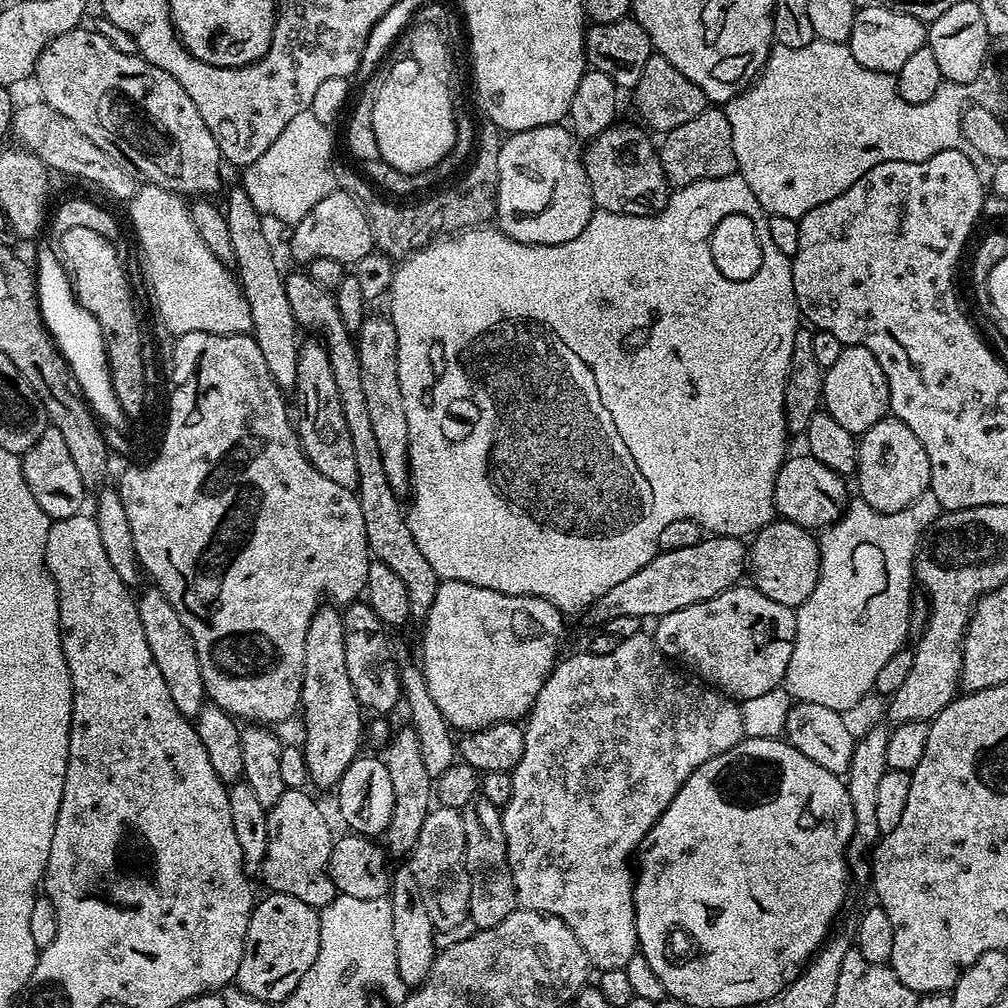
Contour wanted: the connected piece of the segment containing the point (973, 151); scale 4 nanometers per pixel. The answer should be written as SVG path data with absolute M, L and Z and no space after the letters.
M822 40L819 47L820 77L817 80L812 76L805 80L796 76L797 49L776 46L768 53L760 75L726 105L738 174L746 186L754 190L754 198L758 198L768 216L800 221L806 213L814 210L814 206L822 206L825 197L821 194L838 198L838 194L850 190L866 170L882 162L922 162L934 158L934 154L942 150L958 150L970 158L974 170L991 173L993 161L968 142L966 134L962 134L962 114L970 100L969 85L944 80L938 90L934 90L934 98L924 104L911 104L898 94L895 75L862 66L847 44Z

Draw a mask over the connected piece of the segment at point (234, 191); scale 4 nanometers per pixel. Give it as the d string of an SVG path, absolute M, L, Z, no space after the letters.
M243 186L230 189L228 201L223 201L222 207L226 226L230 226L230 242L234 242L234 272L244 292L246 306L250 306L250 334L258 342L258 350L262 350L262 359L274 382L285 390L295 389L302 332L286 299L285 273L280 272L280 264L272 253L272 244L264 229L265 217L255 208Z

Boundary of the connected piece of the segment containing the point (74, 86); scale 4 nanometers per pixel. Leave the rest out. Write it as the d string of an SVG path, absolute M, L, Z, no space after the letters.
M81 26L54 38L48 43L46 50L42 50L36 63L35 80L37 86L40 87L39 99L43 103L58 110L58 114L62 114L62 118L70 118L70 122L74 122L74 126L78 126L78 130L82 130L82 134L86 134L86 138L90 138L90 142L94 142L94 146L98 146L98 150L102 150L102 154L106 154L114 162L118 162L118 166L122 166L133 176L140 178L144 175L143 179L147 183L164 188L170 194L179 194L184 198L215 197L215 192L220 188L220 164L222 165L218 142L214 142L214 134L210 134L210 130L206 130L206 122L202 122L202 114L198 114L198 106L194 106L194 102L190 102L190 94L186 94L186 90L182 90L182 86L178 86L178 82L174 82L174 78L170 78L170 74L166 74L166 70L158 70L158 66L146 62L144 57L139 54L128 55L116 50L102 34L91 27Z

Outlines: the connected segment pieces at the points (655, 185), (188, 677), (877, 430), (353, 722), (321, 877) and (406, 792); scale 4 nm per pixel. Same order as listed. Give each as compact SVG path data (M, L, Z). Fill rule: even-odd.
M616 122L589 139L583 149L584 169L590 182L592 203L599 211L650 216L661 212L666 206L670 185L660 165L658 148L654 140L652 144L653 137L643 127L640 128Z
M148 586L144 593L139 593L136 609L138 618L142 618L142 630L146 633L150 654L154 654L154 663L158 665L158 670L162 670L162 678L166 678L166 690L170 690L174 706L178 706L182 715L195 718L198 710L206 703L206 693L194 638L190 638L186 626L182 626L182 618L178 618L178 610L170 606L170 602L160 593L159 588Z
M891 414L884 416L870 430L862 433L856 450L856 471L854 481L860 487L859 499L868 503L882 514L894 514L906 510L921 494L929 491L930 458L926 458L926 449L918 442L914 430Z
M321 606L310 618L310 630L306 630L306 658L302 670L302 690L299 711L304 712L304 741L308 779L320 788L335 789L346 766L361 755L360 739L366 736L366 720L360 717L362 707L350 686L350 674L346 674L346 630L344 613L336 606Z
M285 788L282 798L268 809L268 841L266 858L259 875L264 876L269 893L281 892L317 910L326 907L338 893L328 877L328 859L332 853L334 835L328 829L324 812L302 788Z
M403 726L391 735L387 743L388 756L384 760L386 770L390 770L390 782L394 786L394 814L388 823L387 832L382 840L393 857L408 854L421 833L423 820L434 804L434 777L427 771L422 759L422 749L418 734L410 726ZM385 840L385 841L384 841ZM388 843L388 844L387 844ZM392 852L393 853L392 853Z

